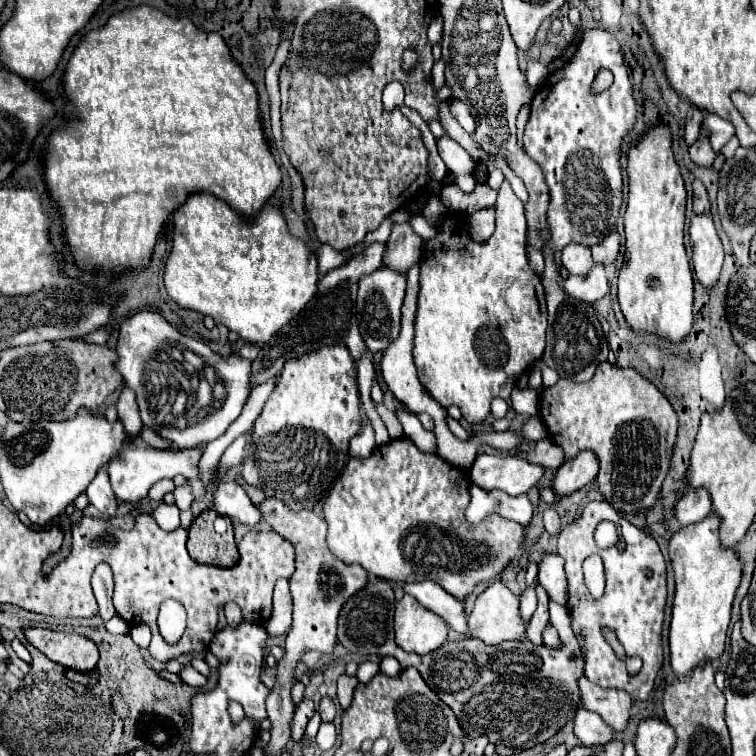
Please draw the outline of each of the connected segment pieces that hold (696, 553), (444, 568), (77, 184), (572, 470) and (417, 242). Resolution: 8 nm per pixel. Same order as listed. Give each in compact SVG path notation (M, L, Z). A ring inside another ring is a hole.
M708 514L704 520L674 532L670 538L670 558L676 576L670 664L678 676L686 676L700 662L714 660L724 652L732 602L742 578L742 560L734 548L722 546L720 518L716 514Z
M402 436L376 446L368 458L350 458L342 478L324 502L328 524L328 546L346 564L360 564L368 574L392 582L432 580L458 600L464 600L476 584L494 580L498 574L516 566L524 554L526 530L522 524L490 514L480 524L470 524L464 510L470 502L470 476L462 468L452 468L436 454L424 454L416 444Z
M138 6L138 8L124 10L120 14L114 14L106 22L106 26L88 32L88 36L76 46L66 66L64 90L70 102L74 104L78 118L70 122L66 128L56 130L50 136L50 148L48 148L46 164L44 164L44 178L50 188L52 200L62 208L66 240L76 258L78 268L82 270L104 268L106 272L114 272L114 270L124 272L124 270L146 266L150 262L150 254L152 254L152 248L156 244L162 224L172 214L172 210L180 208L186 202L186 198L192 194L210 192L216 198L224 200L228 206L232 206L238 214L250 218L262 210L266 200L280 186L280 168L276 166L276 160L268 148L262 122L260 122L256 86L246 78L242 68L234 62L222 36L218 32L198 30L190 18L170 18L162 10L156 10L150 6Z
M580 452L574 460L566 460L554 476L554 492L570 496L582 486L590 484L598 474L598 458L594 452Z
M394 224L388 238L388 256L384 256L384 264L396 268L398 272L408 272L410 266L422 258L422 252L424 240L412 230L412 224Z

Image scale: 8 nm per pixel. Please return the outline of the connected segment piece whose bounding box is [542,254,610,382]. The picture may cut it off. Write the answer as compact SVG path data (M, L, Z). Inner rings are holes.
M554 254L544 256L542 284L546 290L546 304L548 304L548 332L546 332L546 350L542 354L542 362L554 368L562 378L570 378L574 382L586 382L594 376L596 366L604 362L610 352L596 310L592 304L576 300L564 292L558 280L558 266Z

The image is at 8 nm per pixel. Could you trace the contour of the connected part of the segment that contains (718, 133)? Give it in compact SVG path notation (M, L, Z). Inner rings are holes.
M706 114L704 124L702 124L702 134L710 136L712 148L718 154L722 150L722 146L736 134L736 128L732 122L728 122L716 114Z

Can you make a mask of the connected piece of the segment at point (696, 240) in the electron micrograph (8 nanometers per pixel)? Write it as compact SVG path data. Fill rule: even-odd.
M700 214L692 218L690 240L694 274L700 280L700 284L704 284L706 288L714 288L722 270L724 250L710 214Z

